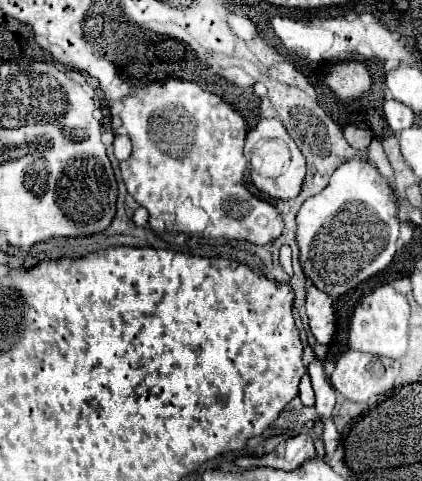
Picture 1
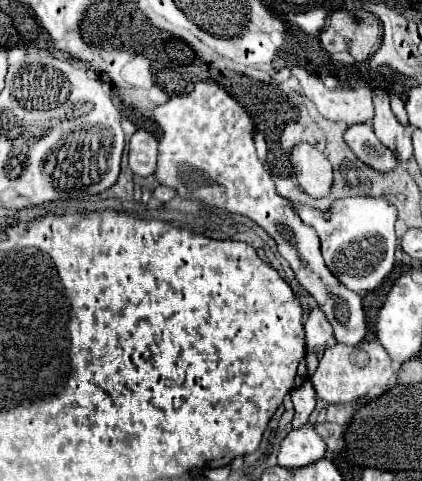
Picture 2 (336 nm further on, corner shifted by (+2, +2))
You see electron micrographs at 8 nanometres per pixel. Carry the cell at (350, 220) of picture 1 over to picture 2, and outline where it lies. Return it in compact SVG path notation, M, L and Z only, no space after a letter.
M378 196L338 198L326 212L300 206L298 216L302 218L302 222L310 224L318 232L322 256L328 270L352 292L358 294L370 292L390 274L394 266L394 252L398 246L398 238L394 234L396 206L386 202L386 198Z

